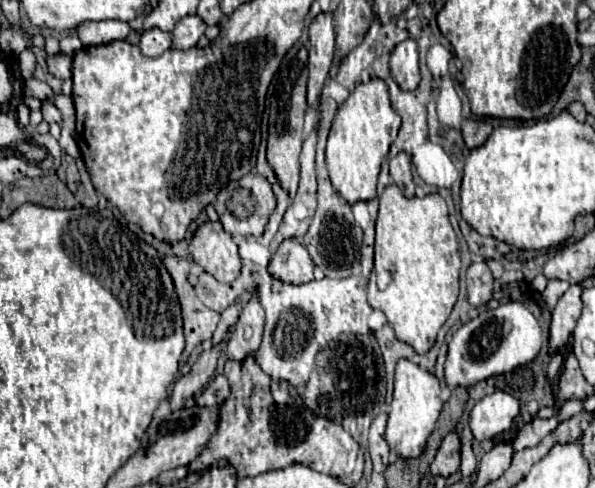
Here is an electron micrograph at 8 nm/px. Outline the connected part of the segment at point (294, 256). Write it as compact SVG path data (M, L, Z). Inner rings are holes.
M290 238L284 240L268 264L270 276L288 282L288 284L304 284L314 280L314 262L304 244Z

